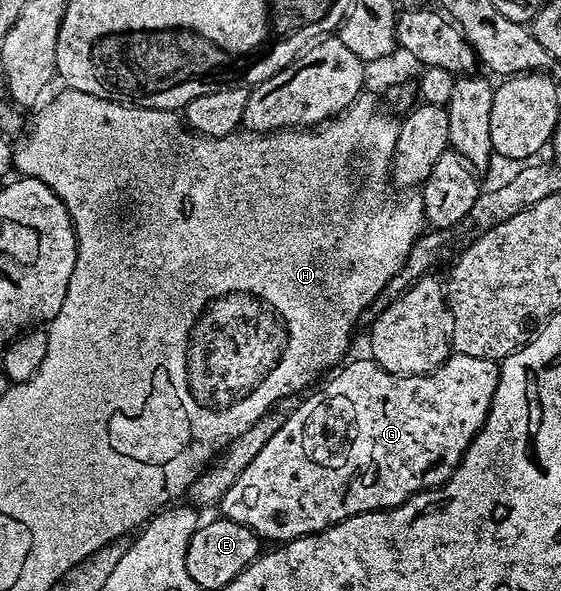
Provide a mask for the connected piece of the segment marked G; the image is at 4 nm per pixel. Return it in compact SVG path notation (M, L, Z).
M453 352L440 368L434 370L433 373L427 373L425 377L395 377L393 373L388 373L371 359L366 361L349 360L339 372L332 376L327 378L328 382L325 380L319 388L312 391L317 391L317 393L309 392L303 398L305 401L292 414L289 412L285 416L280 430L266 443L266 447L262 447L262 451L258 451L258 455L254 455L254 463L250 463L250 467L246 467L246 471L242 471L242 475L238 475L238 479L234 479L234 487L230 487L230 491L226 491L226 495L220 500L219 512L224 512L221 514L227 520L250 527L256 536L265 542L283 543L299 537L309 537L312 533L320 533L354 515L394 509L397 505L403 505L404 502L409 501L415 493L422 493L425 489L434 489L443 485L460 466L464 453L472 445L477 433L484 427L484 421L488 418L494 393L498 387L500 366L490 359L474 359L470 355Z

